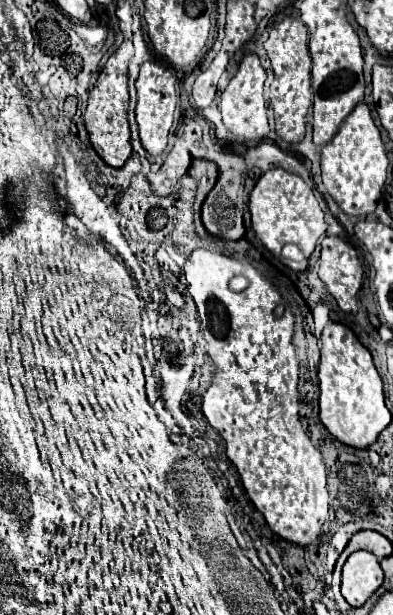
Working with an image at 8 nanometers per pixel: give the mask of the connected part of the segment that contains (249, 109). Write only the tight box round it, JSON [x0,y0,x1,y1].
[220,54,270,142]

